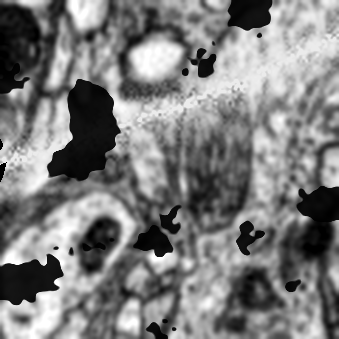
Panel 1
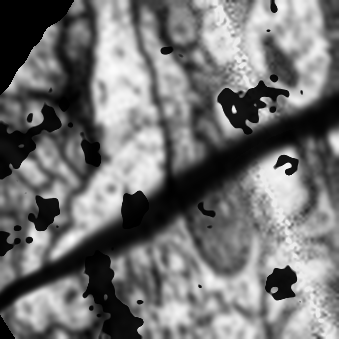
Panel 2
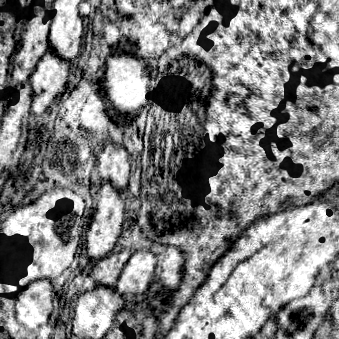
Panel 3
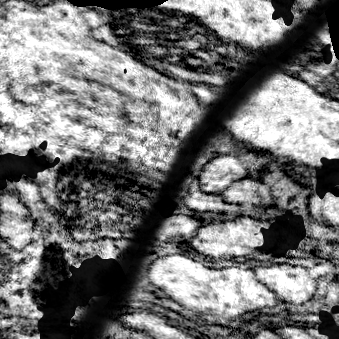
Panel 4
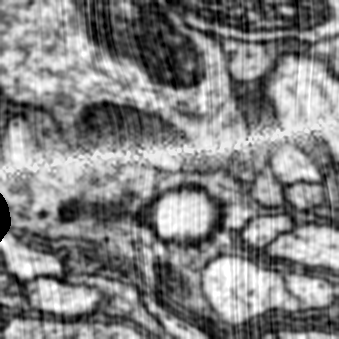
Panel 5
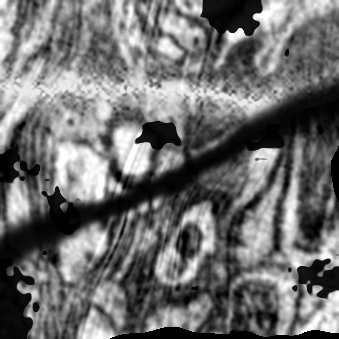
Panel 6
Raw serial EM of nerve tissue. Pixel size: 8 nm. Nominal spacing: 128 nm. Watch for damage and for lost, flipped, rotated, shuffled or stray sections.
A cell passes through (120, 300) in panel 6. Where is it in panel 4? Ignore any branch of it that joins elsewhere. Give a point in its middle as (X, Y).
(333, 208)

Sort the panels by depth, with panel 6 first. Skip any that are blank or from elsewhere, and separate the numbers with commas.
6, 5, 4, 3, 2, 1

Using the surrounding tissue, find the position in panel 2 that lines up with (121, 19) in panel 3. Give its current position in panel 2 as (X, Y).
(311, 234)

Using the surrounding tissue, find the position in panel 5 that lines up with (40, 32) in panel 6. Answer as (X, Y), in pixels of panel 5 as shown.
(92, 287)

